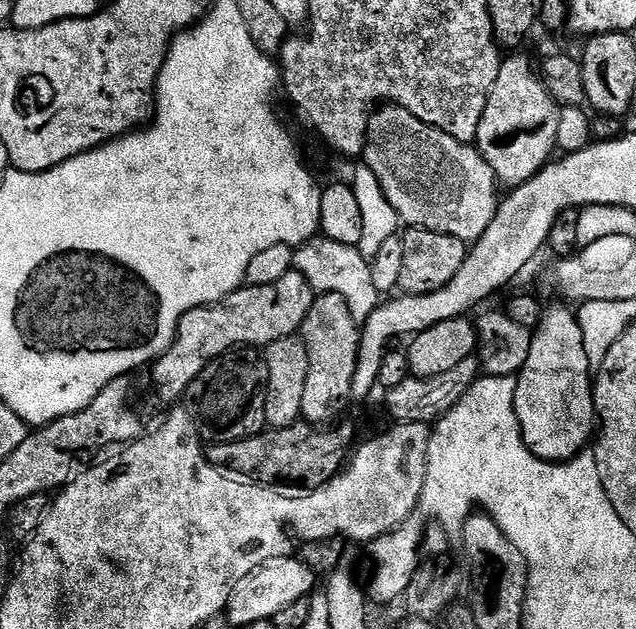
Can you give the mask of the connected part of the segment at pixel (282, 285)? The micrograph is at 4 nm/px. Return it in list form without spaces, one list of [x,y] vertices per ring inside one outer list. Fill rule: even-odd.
[[[292,270],[271,285],[245,285],[208,307],[191,309],[179,321],[177,337],[168,351],[157,359],[161,363],[161,367],[157,367],[157,387],[161,387],[161,395],[165,395],[165,399],[184,396],[195,377],[220,355],[228,355],[234,349],[264,349],[283,337],[298,334],[314,298],[315,292],[307,277]]]

